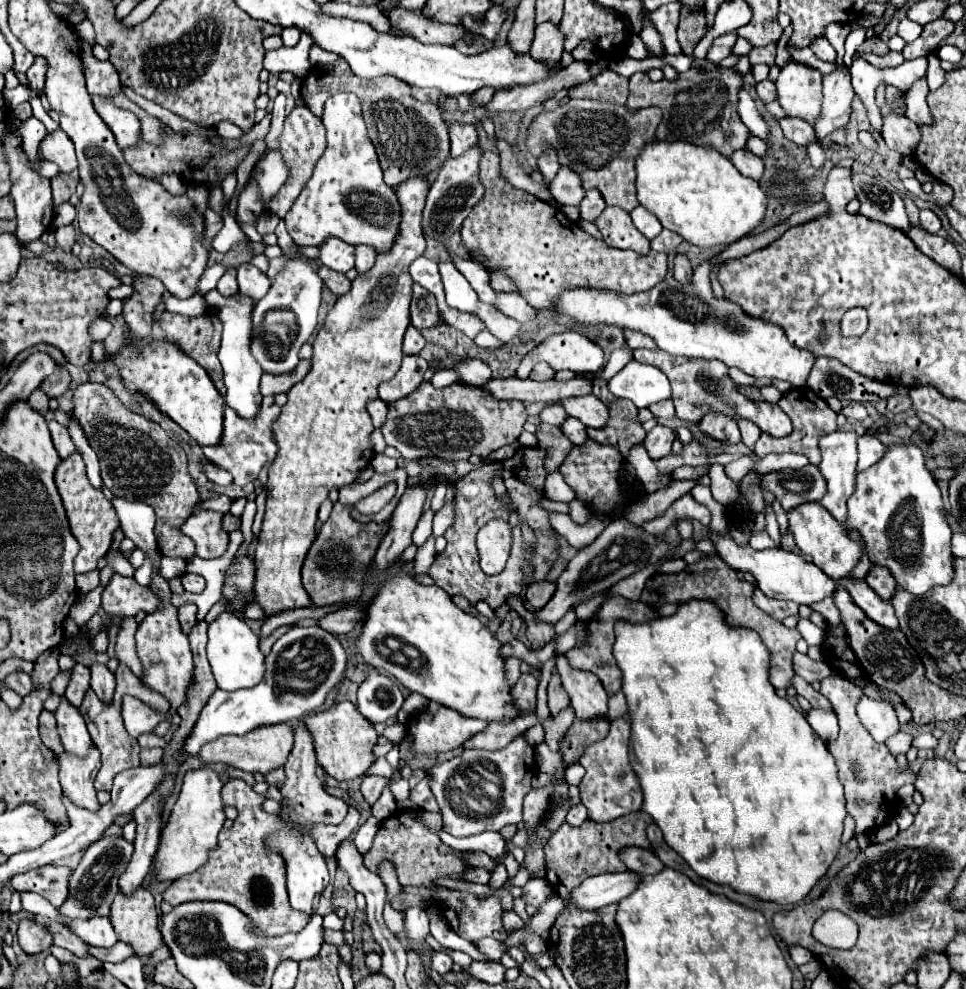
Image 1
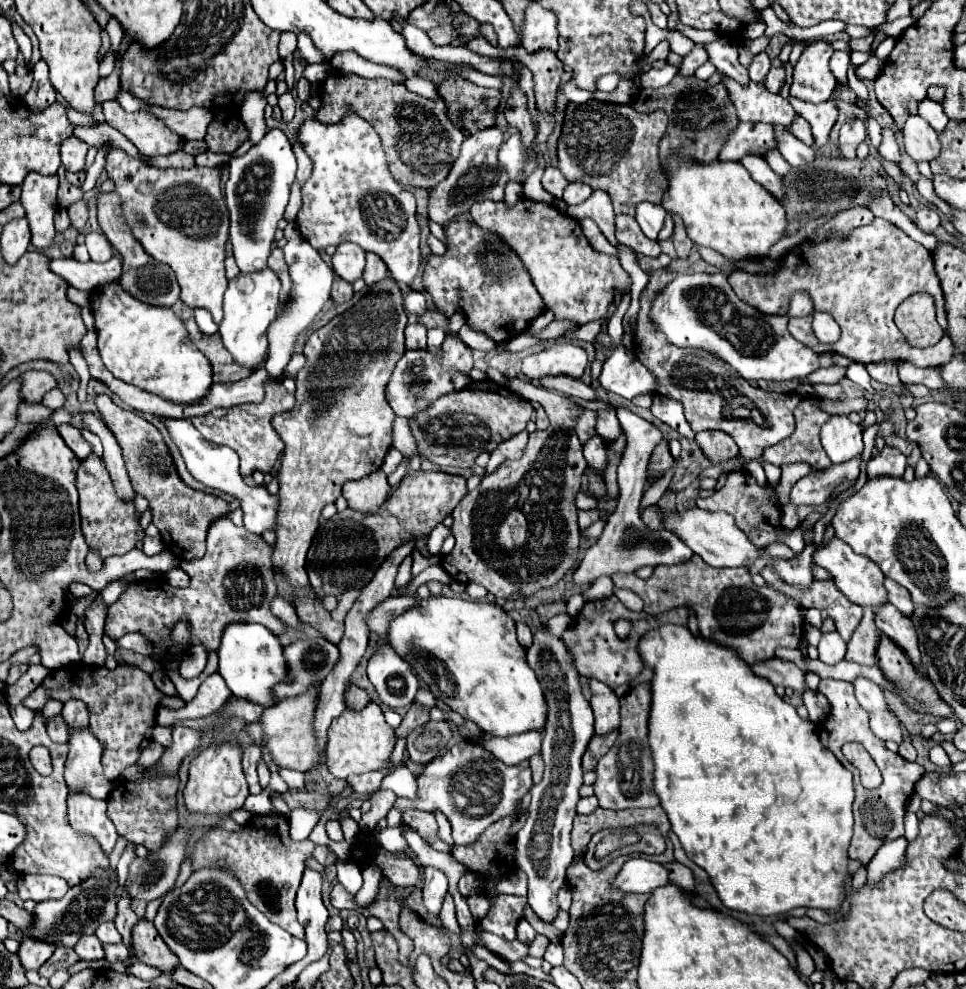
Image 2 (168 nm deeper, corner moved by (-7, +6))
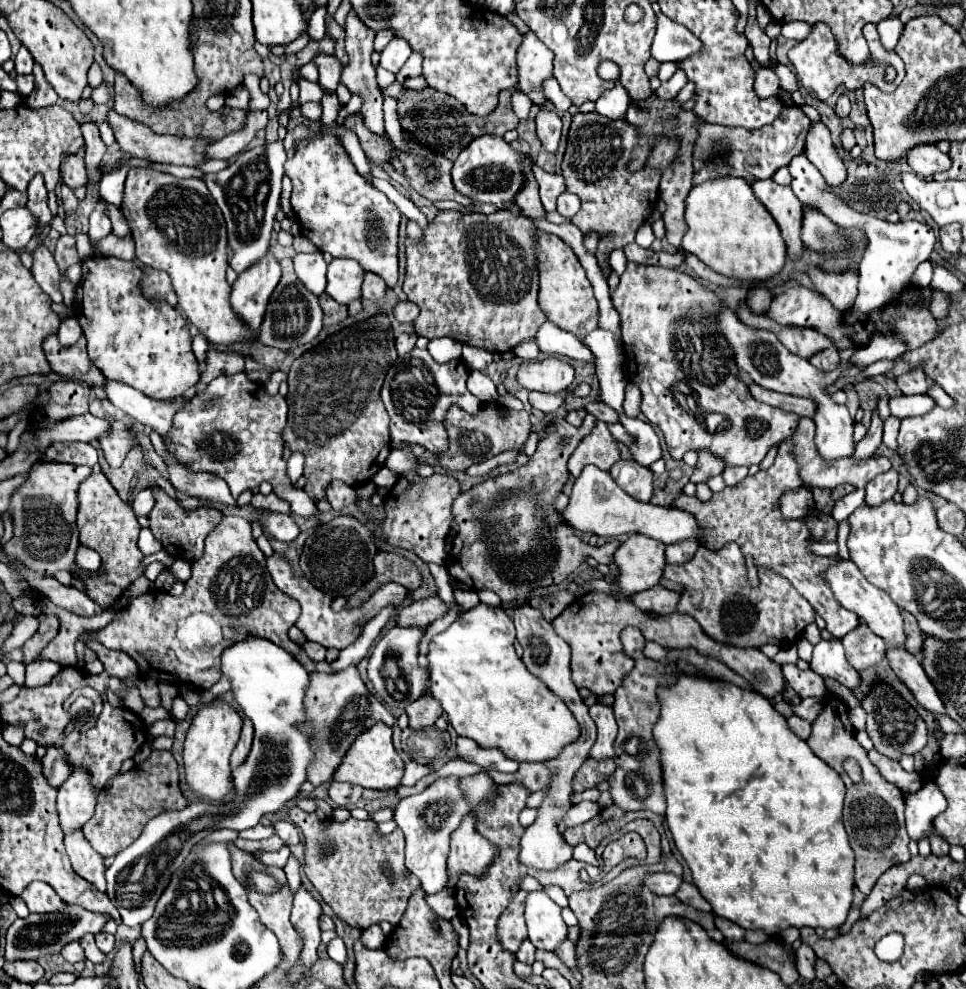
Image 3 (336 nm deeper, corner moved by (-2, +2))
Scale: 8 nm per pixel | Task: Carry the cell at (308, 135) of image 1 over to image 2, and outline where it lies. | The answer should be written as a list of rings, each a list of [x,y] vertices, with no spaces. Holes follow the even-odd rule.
[[[296,133],[296,141],[294,141],[294,153],[298,157],[298,175],[296,175],[296,181],[302,187],[304,181],[308,181],[308,177],[312,173],[312,163],[314,161],[310,161],[310,155],[302,149],[302,141],[298,139],[298,133]]]

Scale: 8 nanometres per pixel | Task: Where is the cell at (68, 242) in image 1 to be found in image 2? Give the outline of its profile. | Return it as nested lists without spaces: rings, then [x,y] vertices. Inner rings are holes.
[[[78,201],[74,205],[68,207],[68,215],[70,215],[70,223],[74,229],[82,229],[86,225],[86,219],[88,219],[88,207],[86,207],[86,201]]]

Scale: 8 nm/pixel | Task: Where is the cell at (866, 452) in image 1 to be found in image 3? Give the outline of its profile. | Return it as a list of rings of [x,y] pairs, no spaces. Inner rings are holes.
[[[891,469],[887,473],[877,475],[869,485],[867,485],[867,495],[865,503],[867,505],[881,505],[889,501],[897,493],[897,473]]]

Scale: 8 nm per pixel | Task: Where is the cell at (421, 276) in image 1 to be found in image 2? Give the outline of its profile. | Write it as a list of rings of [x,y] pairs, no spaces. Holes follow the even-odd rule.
[[[346,111],[346,117],[336,125],[306,119],[300,125],[300,141],[314,159],[314,171],[302,187],[302,207],[296,217],[302,237],[314,249],[352,241],[364,251],[380,255],[392,277],[410,285],[422,267],[420,227],[414,217],[416,199],[390,177],[382,141],[374,127],[358,113]]]

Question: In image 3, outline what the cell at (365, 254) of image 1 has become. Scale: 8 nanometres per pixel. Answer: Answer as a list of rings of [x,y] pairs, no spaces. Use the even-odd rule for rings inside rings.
[[[365,273],[365,281],[363,281],[363,299],[369,301],[381,301],[385,297],[387,285],[381,277],[373,275],[373,273]]]

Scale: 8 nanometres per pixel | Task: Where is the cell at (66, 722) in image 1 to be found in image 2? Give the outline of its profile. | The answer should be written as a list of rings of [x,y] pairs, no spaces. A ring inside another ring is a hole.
[[[88,727],[74,729],[68,741],[70,753],[66,761],[66,783],[74,791],[86,791],[92,797],[108,799],[112,783],[102,775],[102,743],[90,733]]]

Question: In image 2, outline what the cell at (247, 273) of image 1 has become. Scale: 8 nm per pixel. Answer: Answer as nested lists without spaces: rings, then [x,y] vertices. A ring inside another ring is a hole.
[[[270,129],[266,137],[248,149],[246,155],[232,157],[228,167],[228,183],[226,183],[226,203],[230,211],[230,243],[234,247],[234,259],[242,273],[254,273],[260,269],[266,269],[266,259],[272,249],[276,223],[284,215],[284,209],[288,205],[290,187],[296,181],[296,157],[292,149],[290,139],[282,129]]]

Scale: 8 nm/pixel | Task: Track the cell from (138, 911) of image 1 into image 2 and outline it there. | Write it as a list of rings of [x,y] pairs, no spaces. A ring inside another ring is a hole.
[[[146,917],[138,919],[132,933],[132,949],[134,957],[146,965],[154,965],[164,973],[170,973],[178,967],[178,957],[170,953],[168,945],[162,941],[158,931],[154,929],[154,923]]]

